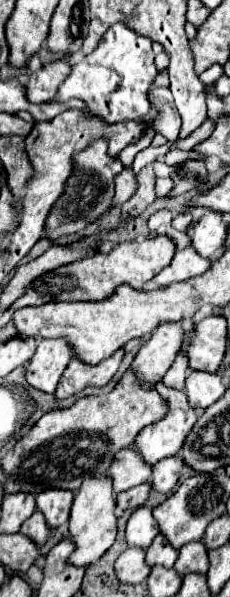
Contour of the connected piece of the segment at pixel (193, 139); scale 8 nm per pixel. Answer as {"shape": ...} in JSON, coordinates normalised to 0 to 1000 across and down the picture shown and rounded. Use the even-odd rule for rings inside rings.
{"shape":[[[909,199],[904,219],[900,216],[887,218],[887,214],[865,213],[843,221],[835,221],[813,231],[770,235],[761,241],[770,248],[783,251],[830,253],[848,243],[857,243],[874,236],[891,235],[904,228],[913,228],[930,214],[930,204],[917,199]]]}

